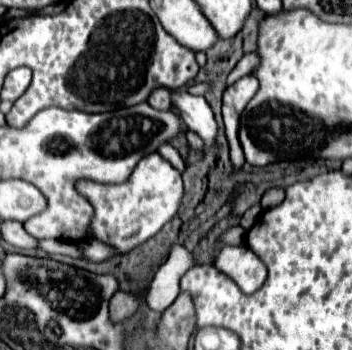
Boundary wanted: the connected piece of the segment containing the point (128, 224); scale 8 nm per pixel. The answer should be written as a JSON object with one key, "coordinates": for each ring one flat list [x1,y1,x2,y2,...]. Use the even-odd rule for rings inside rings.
{"coordinates":[[157,152,141,158,129,180,121,184,77,180,77,190,95,208,95,216,91,222,95,238,115,246,121,254,143,244,145,240,155,236,167,222,171,222,177,216,185,194,181,174]]}

